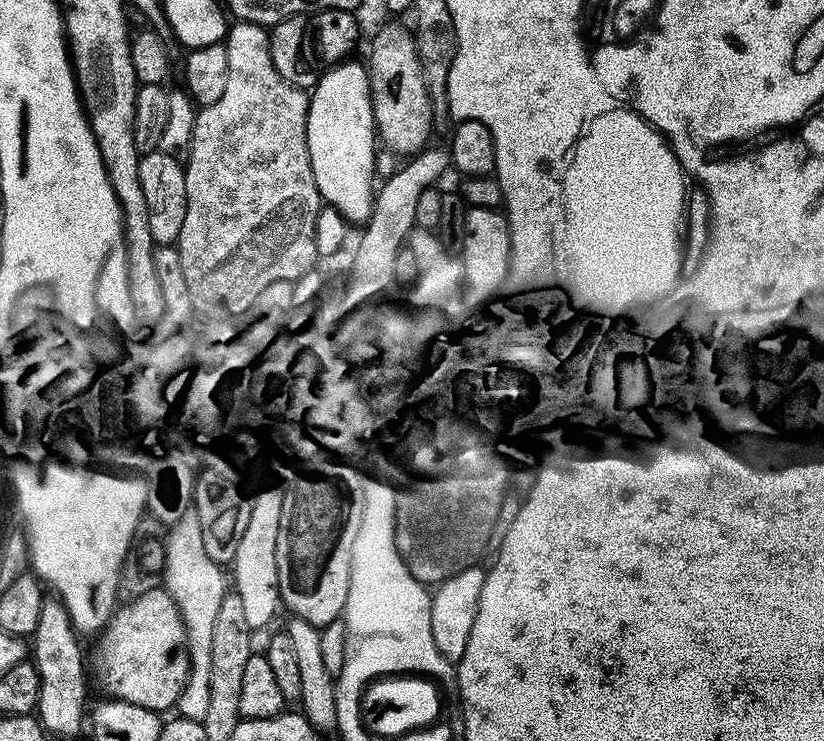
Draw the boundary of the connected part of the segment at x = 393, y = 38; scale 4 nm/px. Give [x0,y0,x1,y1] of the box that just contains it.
[366,22,433,158]

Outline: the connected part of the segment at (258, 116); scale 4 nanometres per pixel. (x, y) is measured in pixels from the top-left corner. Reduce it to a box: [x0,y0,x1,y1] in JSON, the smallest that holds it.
[174,22,315,280]

